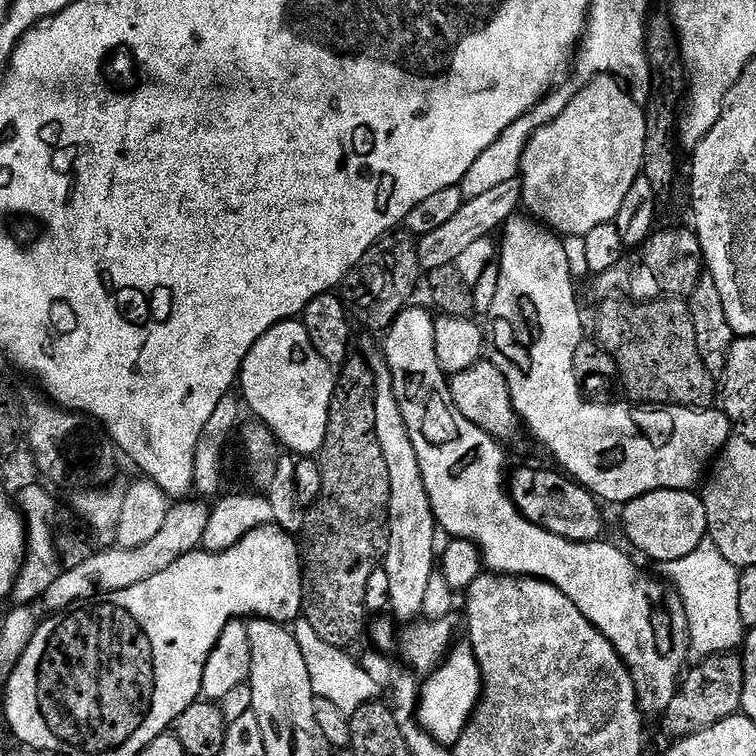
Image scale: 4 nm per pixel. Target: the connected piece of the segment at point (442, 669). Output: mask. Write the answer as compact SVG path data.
M453 643L442 663L427 673L425 680L428 681L419 685L420 699L416 705L416 719L420 727L429 732L441 746L454 745L468 725L476 703L480 701L480 667L474 658L471 644Z

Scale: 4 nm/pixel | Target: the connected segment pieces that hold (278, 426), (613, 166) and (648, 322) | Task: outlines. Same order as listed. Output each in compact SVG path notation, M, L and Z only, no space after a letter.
M296 318L276 324L269 332L262 334L262 338L258 338L258 342L254 342L250 354L246 354L244 365L240 368L238 381L238 392L247 411L249 408L256 415L253 417L259 423L265 424L289 453L300 458L315 457L319 453L320 447L324 445L333 387L333 365L326 363L322 354L318 354L318 350L314 350L306 326Z
M593 76L591 82L569 102L566 110L530 138L520 163L520 194L525 209L561 237L583 238L594 226L613 223L622 210L630 186L644 171L646 118L641 101L632 97L612 76Z
M620 298L605 300L608 301L596 312L594 336L614 358L616 376L629 401L640 406L697 410L713 407L718 388L713 373L706 370L698 354L694 322L690 322L690 310L683 299L661 298L628 304L623 304Z

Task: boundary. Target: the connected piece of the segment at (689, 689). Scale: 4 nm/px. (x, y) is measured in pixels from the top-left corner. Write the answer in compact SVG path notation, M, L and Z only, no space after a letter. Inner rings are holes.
M723 652L721 656L706 656L699 661L697 668L689 667L679 681L670 706L662 714L664 732L671 738L693 736L707 728L723 725L735 712L742 708L744 689L744 661L739 655Z

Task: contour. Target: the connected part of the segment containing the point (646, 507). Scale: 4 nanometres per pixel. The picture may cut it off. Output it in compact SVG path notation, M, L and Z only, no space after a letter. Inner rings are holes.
M663 488L636 496L627 501L624 508L624 532L628 540L644 556L657 560L661 565L686 554L694 554L708 536L706 506L695 491L683 488Z

